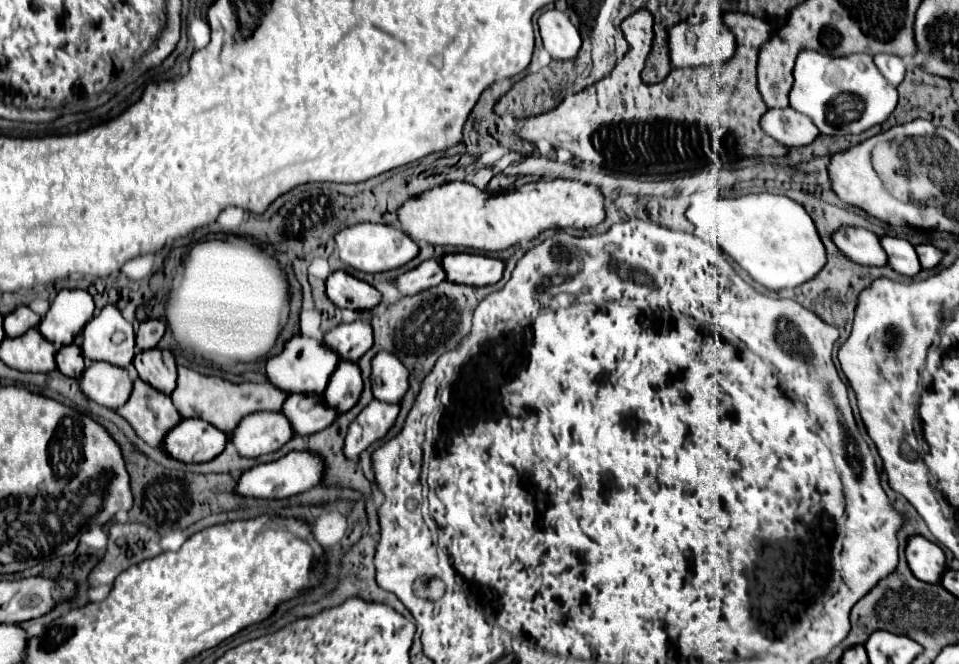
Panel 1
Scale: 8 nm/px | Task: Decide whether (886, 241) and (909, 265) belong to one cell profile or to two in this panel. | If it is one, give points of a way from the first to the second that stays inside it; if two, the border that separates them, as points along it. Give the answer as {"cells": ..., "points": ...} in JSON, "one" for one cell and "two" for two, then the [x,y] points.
{"cells":"one","points":[[911,258]]}

